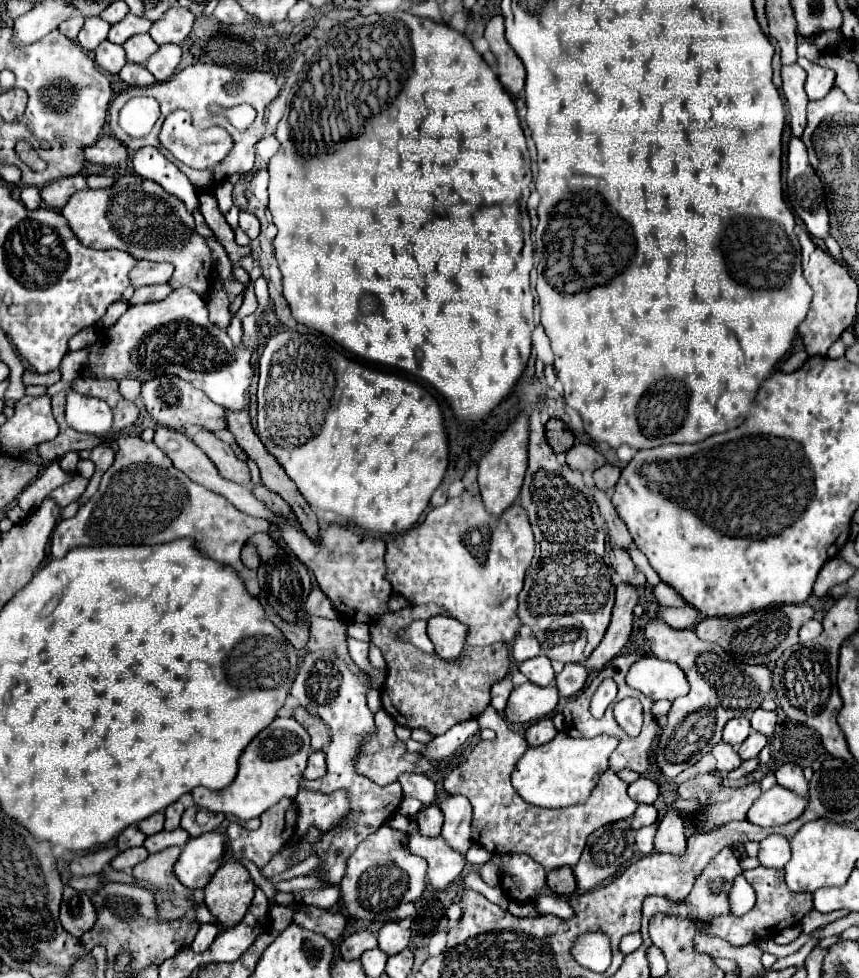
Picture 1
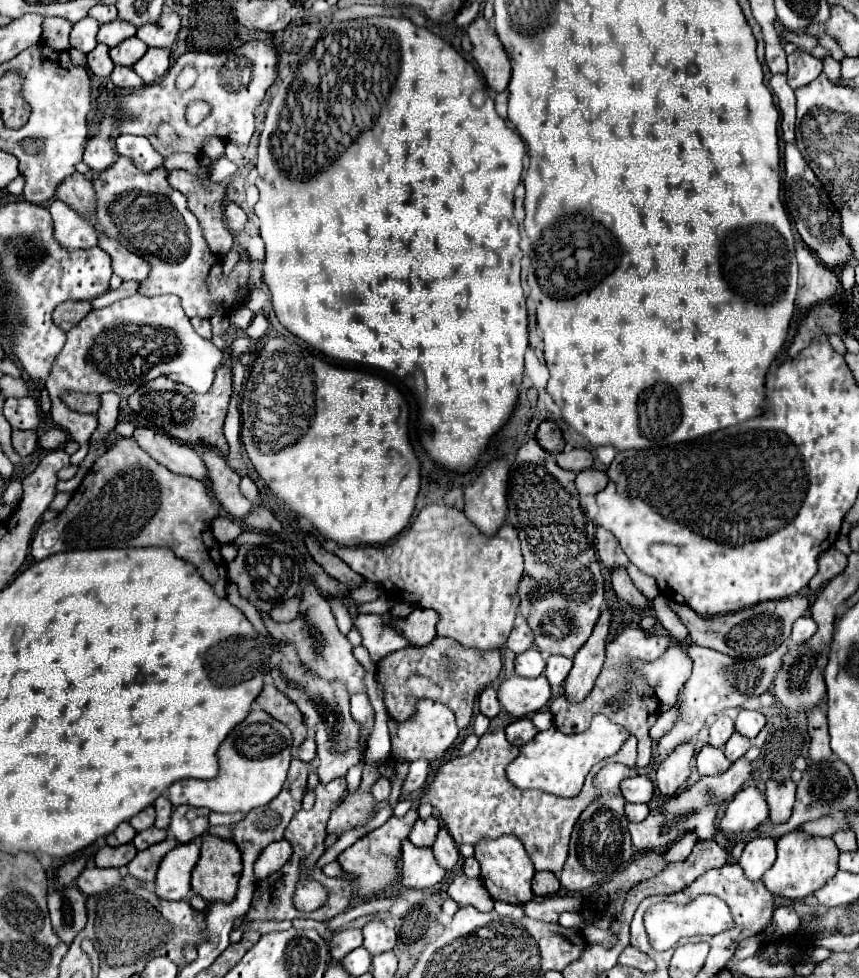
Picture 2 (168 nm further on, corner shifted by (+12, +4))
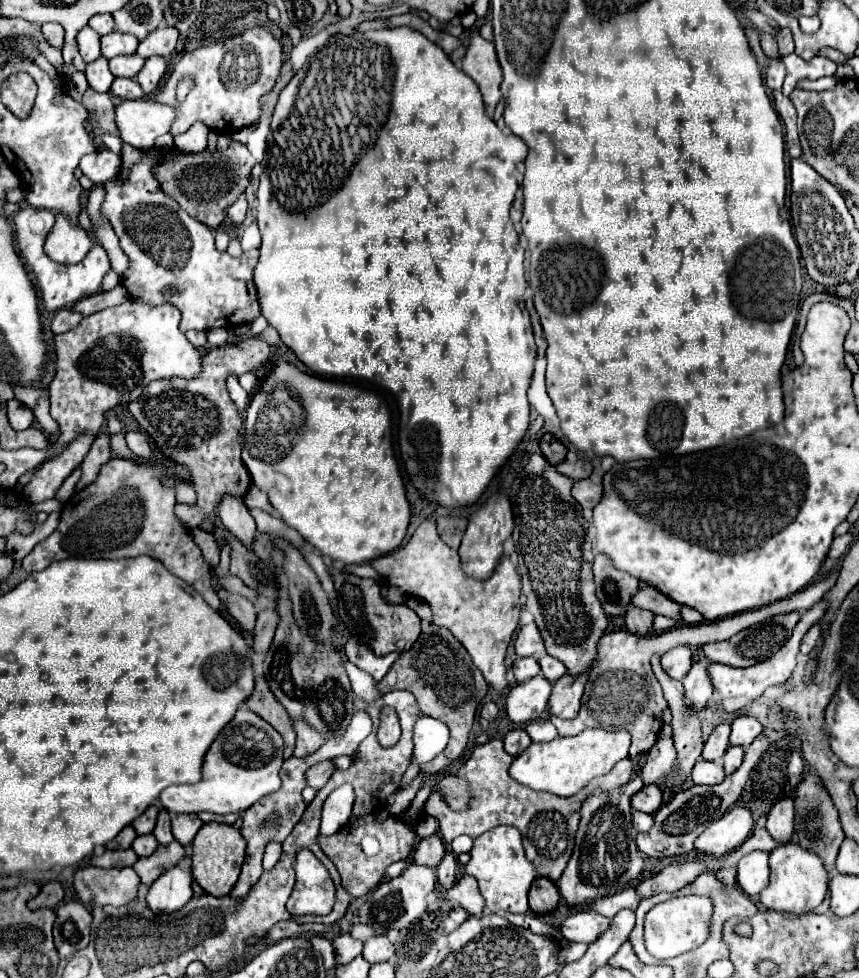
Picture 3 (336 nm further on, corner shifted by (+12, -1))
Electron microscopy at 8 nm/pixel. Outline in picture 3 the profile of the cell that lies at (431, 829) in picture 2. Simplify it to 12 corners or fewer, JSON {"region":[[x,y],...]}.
{"region":[[437,834],[421,838],[413,862],[435,868],[445,854]]}

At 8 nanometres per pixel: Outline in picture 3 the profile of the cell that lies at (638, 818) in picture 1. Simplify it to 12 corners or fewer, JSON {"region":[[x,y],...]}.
{"region":[[633,812],[633,828],[647,832],[653,826],[653,816]]}

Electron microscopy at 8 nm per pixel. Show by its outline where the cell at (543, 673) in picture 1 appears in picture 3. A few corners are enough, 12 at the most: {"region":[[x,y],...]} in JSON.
{"region":[[517,658],[513,674],[525,682],[541,672],[535,658]]}

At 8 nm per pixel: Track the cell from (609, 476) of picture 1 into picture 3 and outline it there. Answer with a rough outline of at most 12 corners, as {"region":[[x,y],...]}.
{"region":[[589,478],[573,484],[573,498],[593,508],[603,496],[603,486]]}

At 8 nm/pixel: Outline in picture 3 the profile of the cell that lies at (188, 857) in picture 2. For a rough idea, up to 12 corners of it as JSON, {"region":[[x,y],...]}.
{"region":[[167,868],[151,886],[153,912],[173,912],[191,898],[193,876]]}

